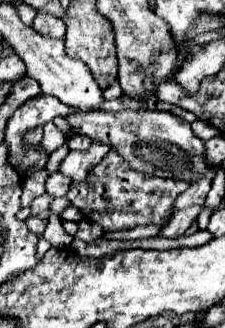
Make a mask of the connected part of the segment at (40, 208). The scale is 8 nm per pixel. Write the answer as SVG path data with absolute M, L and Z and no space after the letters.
M42 194L40 198L36 198L36 200L32 202L32 206L30 206L32 216L38 216L38 214L42 214L42 212L48 212L52 200L54 200L54 196L50 196L50 194Z

